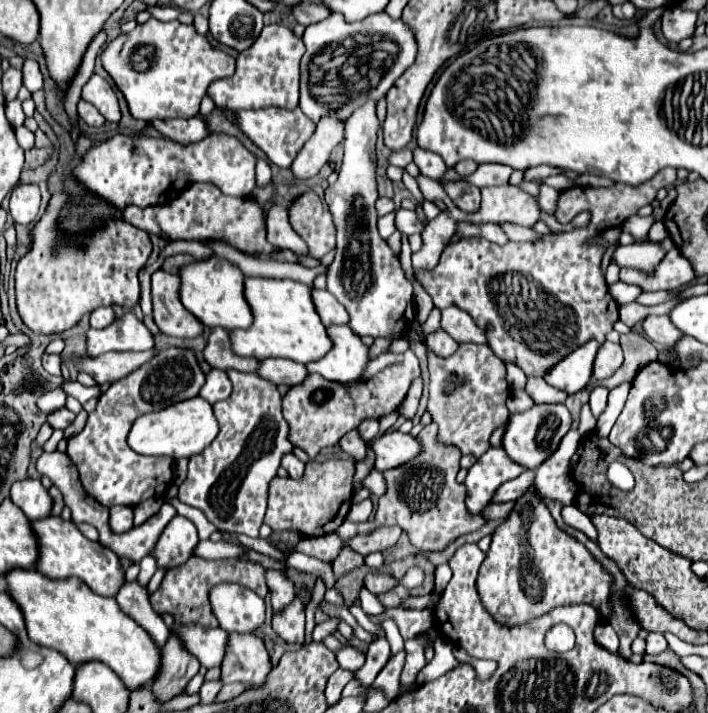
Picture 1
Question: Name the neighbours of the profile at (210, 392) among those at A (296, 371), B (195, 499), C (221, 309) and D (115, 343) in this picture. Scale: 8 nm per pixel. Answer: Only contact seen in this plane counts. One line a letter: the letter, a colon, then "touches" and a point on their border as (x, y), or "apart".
A: apart
B: touches (231, 389)
C: apart
D: apart

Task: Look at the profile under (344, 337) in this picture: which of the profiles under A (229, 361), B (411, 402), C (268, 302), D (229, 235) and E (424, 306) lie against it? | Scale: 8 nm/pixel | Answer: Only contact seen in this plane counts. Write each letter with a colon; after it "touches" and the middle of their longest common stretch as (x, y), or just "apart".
A: apart
B: apart
C: touches (327, 351)
D: apart
E: apart

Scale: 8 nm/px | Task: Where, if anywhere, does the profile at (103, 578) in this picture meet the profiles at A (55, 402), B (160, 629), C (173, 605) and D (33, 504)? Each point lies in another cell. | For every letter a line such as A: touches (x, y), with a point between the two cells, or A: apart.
A: apart
B: touches (120, 588)
C: apart
D: touches (42, 518)

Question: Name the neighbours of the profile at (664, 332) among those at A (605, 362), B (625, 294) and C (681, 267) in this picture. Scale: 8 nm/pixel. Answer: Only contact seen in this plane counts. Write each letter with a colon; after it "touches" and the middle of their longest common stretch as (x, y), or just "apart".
A: apart
B: apart
C: apart

